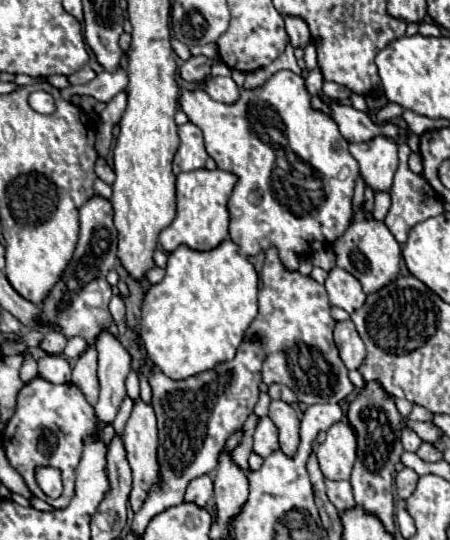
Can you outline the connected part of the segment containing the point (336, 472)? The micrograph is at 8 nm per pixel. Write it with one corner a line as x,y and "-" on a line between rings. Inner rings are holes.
336,422
328,432
326,432
326,440
316,448
316,456
318,456
318,462
320,462
320,470
322,474
328,478
328,480
348,480
350,478
350,472
354,468
354,462
356,462
356,432
352,428
352,424
348,422

